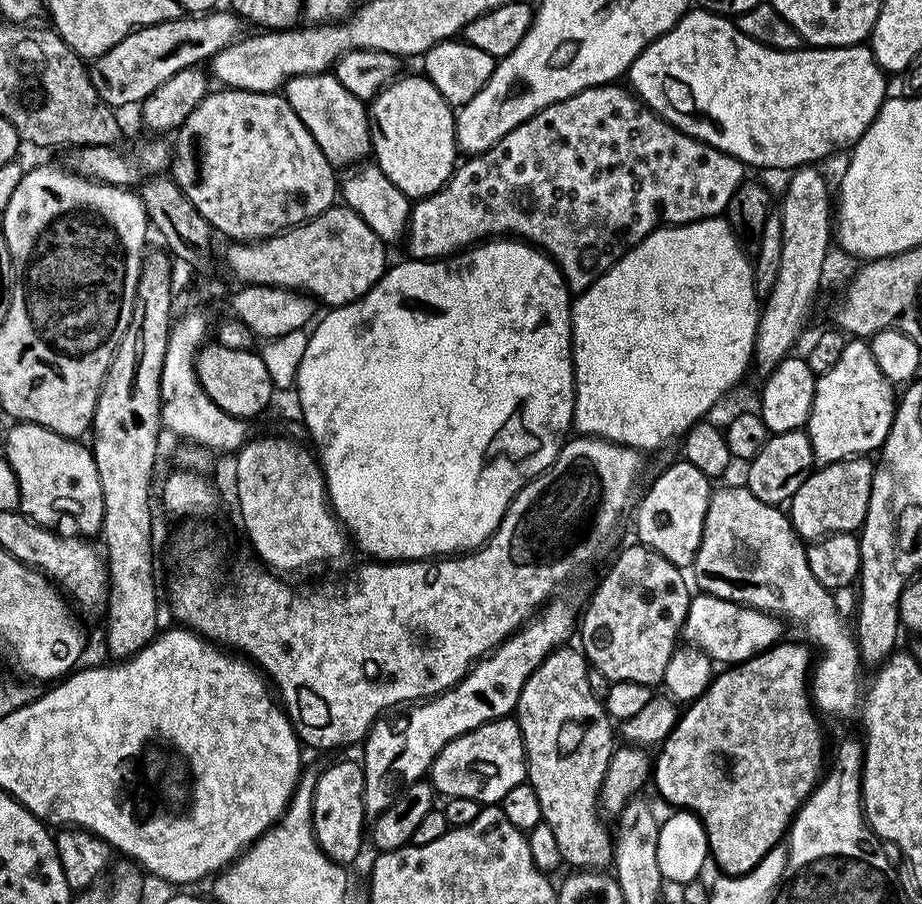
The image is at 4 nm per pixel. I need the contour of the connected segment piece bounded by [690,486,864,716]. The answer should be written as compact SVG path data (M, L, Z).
M747 486L740 488L719 488L713 491L708 509L706 522L702 530L702 542L698 546L698 554L694 558L690 569L691 579L701 593L717 596L723 600L732 600L736 604L745 604L748 608L757 608L760 612L767 612L789 625L797 624L805 632L807 643L820 647L824 657L817 659L814 671L810 676L810 695L813 705L821 713L828 716L852 716L860 704L860 695L864 688L860 685L860 668L862 661L860 651L856 645L853 629L844 625L842 617L836 613L836 600L829 589L823 588L810 574L810 562L805 545L796 531L792 529L791 519L784 516L775 504L767 504L754 494L750 494Z

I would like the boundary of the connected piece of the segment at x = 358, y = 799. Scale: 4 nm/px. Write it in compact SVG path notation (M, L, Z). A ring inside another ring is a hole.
M359 759L340 760L316 777L313 792L313 832L318 847L336 864L351 866L360 856L360 847L366 844L366 813L364 810L364 765Z

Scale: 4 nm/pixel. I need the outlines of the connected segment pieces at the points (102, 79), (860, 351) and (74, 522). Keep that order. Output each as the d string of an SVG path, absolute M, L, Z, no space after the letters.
M231 10L220 11L182 14L177 20L139 28L122 38L118 46L106 50L106 54L91 61L88 68L98 98L113 110L121 110L127 104L139 106L147 96L154 94L154 90L158 90L158 86L162 86L162 82L166 82L166 78L174 78L178 70L195 68L211 61L218 50L230 46L241 35L241 17Z
M864 338L849 339L844 345L838 362L834 362L834 366L830 366L830 370L819 373L816 378L814 402L806 425L816 464L823 466L839 460L847 460L850 456L875 453L883 446L884 440L888 436L897 403L897 389L886 378L886 374L882 374L882 370L878 370L878 362L874 362L874 354L870 350L868 340Z
M16 422L11 426L13 428L9 430L8 437L4 440L2 455L10 462L18 478L19 511L35 524L53 529L62 536L95 537L102 526L104 507L102 506L102 482L98 482L98 466L94 466L91 447L71 436L54 434L54 430L46 430L46 426L23 422Z

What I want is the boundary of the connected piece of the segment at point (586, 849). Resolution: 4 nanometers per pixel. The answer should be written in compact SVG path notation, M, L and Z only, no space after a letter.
M579 647L555 648L541 662L538 670L526 678L526 686L522 686L522 694L516 703L514 719L520 725L524 739L527 783L532 785L534 794L538 794L543 821L549 824L557 838L563 863L568 866L573 864L571 867L576 870L604 870L614 860L614 836L609 825L607 828L603 824L605 821L598 805L606 766L614 751L614 724L604 710L601 697L595 696L590 690L590 681L586 678L589 667L587 656Z

